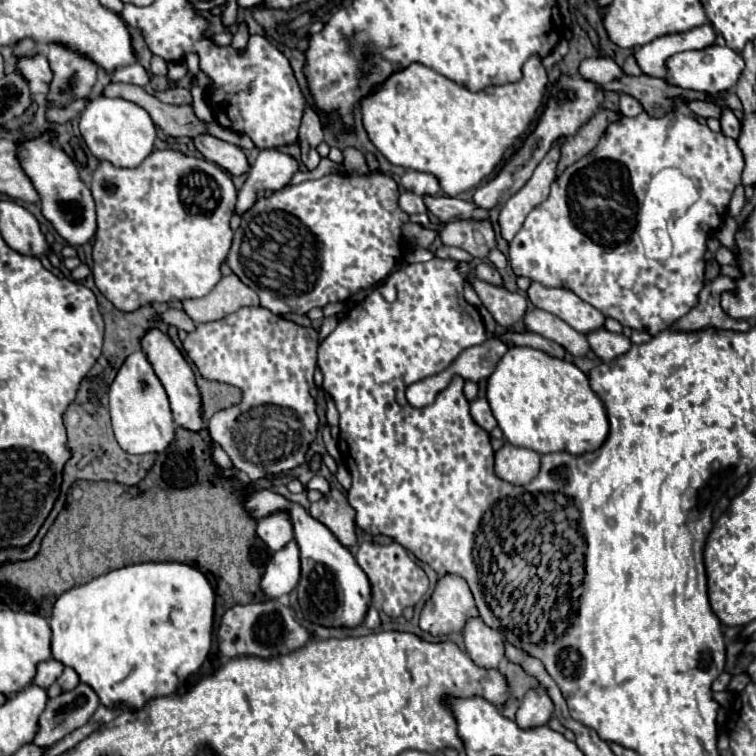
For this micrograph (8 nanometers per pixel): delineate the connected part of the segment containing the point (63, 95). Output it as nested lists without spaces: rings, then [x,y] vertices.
[[[59,42],[45,44],[45,56],[49,58],[49,64],[53,66],[53,86],[49,88],[49,100],[53,106],[65,106],[77,98],[89,96],[95,76],[97,76],[97,64],[75,52]]]

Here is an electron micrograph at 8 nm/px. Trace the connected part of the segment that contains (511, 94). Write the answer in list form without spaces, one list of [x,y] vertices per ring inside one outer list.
[[[531,56],[523,64],[523,78],[519,82],[487,86],[479,92],[471,92],[469,88],[433,72],[423,64],[411,64],[399,72],[393,72],[383,84],[375,86],[367,96],[363,96],[363,126],[369,134],[369,140],[391,164],[435,174],[443,192],[449,196],[457,196],[479,186],[497,168],[503,152],[529,130],[531,120],[541,106],[545,84],[547,72],[539,56]]]

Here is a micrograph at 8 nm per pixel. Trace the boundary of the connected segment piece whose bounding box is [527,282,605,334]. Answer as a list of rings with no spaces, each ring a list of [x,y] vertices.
[[[531,282],[527,296],[535,308],[541,308],[545,312],[559,316],[571,328],[583,334],[587,334],[589,330],[601,328],[605,322],[605,316],[599,310],[583,302],[577,294],[573,294],[567,288],[545,288],[539,282]]]

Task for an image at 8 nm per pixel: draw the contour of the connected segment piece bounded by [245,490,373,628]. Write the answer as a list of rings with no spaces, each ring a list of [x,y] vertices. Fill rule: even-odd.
[[[271,490],[251,492],[245,498],[245,508],[257,520],[273,510],[289,510],[293,518],[295,540],[301,550],[301,580],[297,584],[297,594],[303,620],[325,628],[357,628],[365,622],[373,600],[373,586],[353,554],[341,546],[341,542],[337,542],[327,526],[311,518],[299,504],[293,504],[279,494],[273,494]]]

